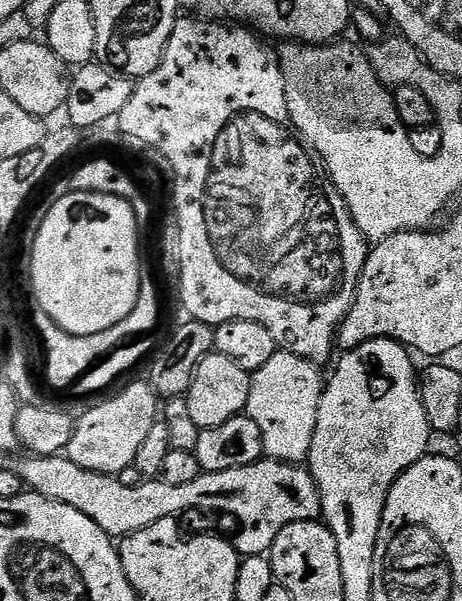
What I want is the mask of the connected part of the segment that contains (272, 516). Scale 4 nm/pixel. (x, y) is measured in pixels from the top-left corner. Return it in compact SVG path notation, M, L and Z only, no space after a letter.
M31 454L26 458L28 460L17 464L17 471L30 491L37 493L38 496L61 502L65 506L73 506L73 510L81 510L81 514L93 518L93 522L97 522L97 526L101 526L101 530L105 530L105 534L112 538L129 536L145 526L153 526L153 522L182 517L182 512L187 512L190 508L204 508L207 512L224 512L239 523L239 533L233 536L233 543L240 557L261 556L270 553L277 534L281 534L285 526L293 522L319 520L323 515L319 491L310 471L299 464L288 464L281 460L264 458L255 464L241 466L237 470L203 472L197 478L193 478L193 482L185 482L185 486L169 486L169 482L162 478L147 478L135 488L130 488L123 486L116 477L90 472L77 466L63 454L58 456Z

